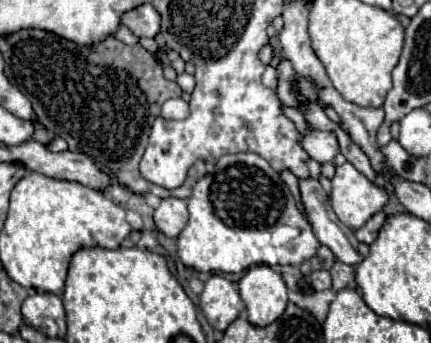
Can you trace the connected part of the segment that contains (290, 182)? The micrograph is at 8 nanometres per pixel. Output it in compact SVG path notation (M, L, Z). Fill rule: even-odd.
M281 171L281 179L283 179L283 181L285 181L285 185L291 189L293 197L297 199L297 205L299 205L299 209L303 211L303 207L301 207L301 199L299 199L299 185L297 185L297 177L295 177L291 171Z

